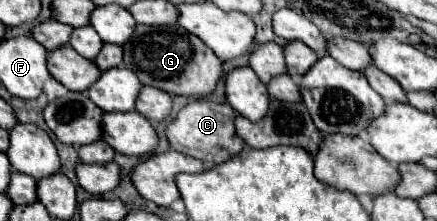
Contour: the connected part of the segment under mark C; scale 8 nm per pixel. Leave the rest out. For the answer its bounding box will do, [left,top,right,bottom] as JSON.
[165,99,243,165]

